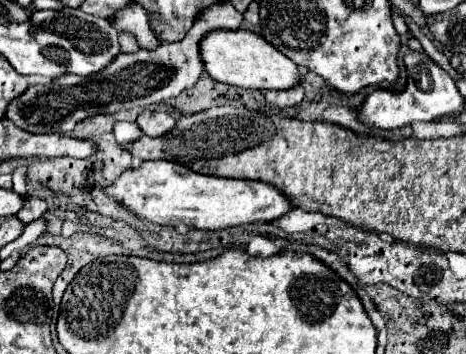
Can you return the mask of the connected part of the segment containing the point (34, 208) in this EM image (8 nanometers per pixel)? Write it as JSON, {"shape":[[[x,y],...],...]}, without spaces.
{"shape":[[[27,195],[27,203],[23,203],[23,211],[19,211],[19,217],[23,223],[31,223],[31,221],[37,221],[43,217],[43,213],[47,211],[47,205],[43,199],[35,197],[35,195]]]}

